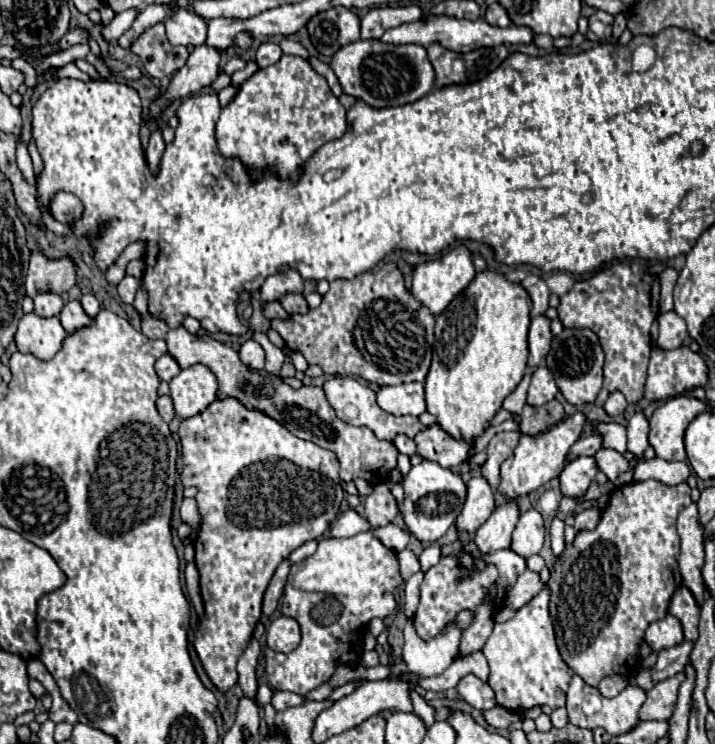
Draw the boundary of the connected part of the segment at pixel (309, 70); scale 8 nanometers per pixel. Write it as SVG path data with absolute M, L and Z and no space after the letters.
M281 56L277 64L259 68L249 80L239 86L235 100L221 110L221 116L215 126L215 138L221 156L241 160L253 182L261 180L267 168L273 170L277 178L289 180L293 172L303 168L323 144L341 138L347 128L347 110L333 96L325 76L317 74L313 66L299 56Z

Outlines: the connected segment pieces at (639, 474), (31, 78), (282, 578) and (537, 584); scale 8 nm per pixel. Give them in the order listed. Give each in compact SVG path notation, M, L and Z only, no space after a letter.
M645 458L643 462L637 464L637 470L635 470L635 480L641 482L641 480L659 480L667 486L677 486L681 482L687 480L687 476L691 474L689 466L685 462L667 462L663 458Z
M16 58L11 66L19 70L24 75L24 83L29 88L35 88L37 84L37 73L35 69L24 59Z
M283 560L277 566L277 570L275 570L271 582L269 582L269 588L267 588L265 598L263 598L263 618L261 618L263 624L267 624L269 616L275 612L275 608L279 604L279 598L283 594L283 588L285 588L285 582L287 582L287 576L289 576L289 568L291 568L289 560Z
M527 568L527 570L517 578L515 585L510 589L507 595L507 606L519 610L519 608L523 608L533 596L537 596L543 588L545 588L545 584L541 582L539 574Z

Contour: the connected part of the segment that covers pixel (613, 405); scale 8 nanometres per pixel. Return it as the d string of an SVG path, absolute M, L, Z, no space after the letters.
M613 392L613 394L607 398L607 402L605 402L605 406L603 406L603 408L605 408L605 412L607 412L611 418L615 418L615 416L623 414L625 406L627 406L625 396L623 396L621 392Z

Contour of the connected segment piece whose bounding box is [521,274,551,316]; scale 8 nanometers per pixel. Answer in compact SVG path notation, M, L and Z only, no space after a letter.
M527 276L521 286L529 292L531 300L533 300L533 310L531 310L531 316L539 316L539 314L545 314L545 310L549 308L549 288L545 284L543 278L539 276Z

